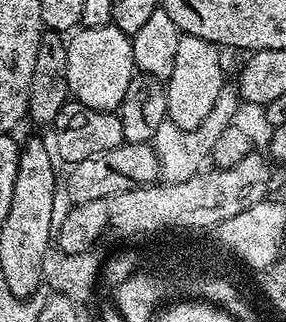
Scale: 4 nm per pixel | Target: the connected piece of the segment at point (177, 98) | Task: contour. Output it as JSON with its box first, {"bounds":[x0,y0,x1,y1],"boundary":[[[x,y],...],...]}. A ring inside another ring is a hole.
{"bounds":[165,34,224,130],"boundary":[[[182,34],[177,45],[176,60],[173,61],[172,72],[165,79],[167,92],[166,117],[177,129],[195,130],[204,124],[208,112],[216,104],[220,96],[224,79],[222,79],[223,51],[208,40],[200,40],[200,36]]]}

